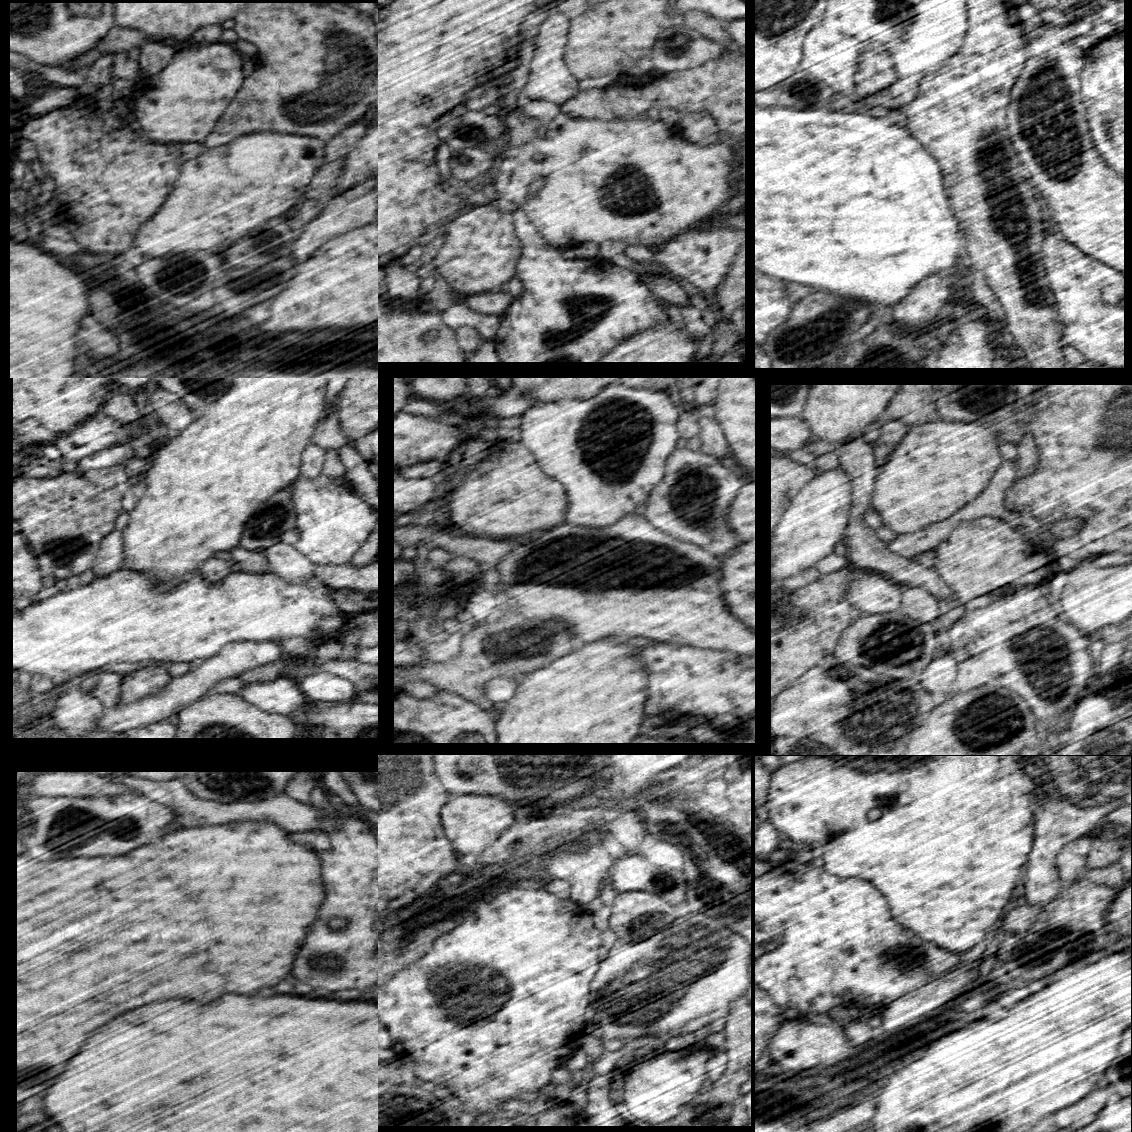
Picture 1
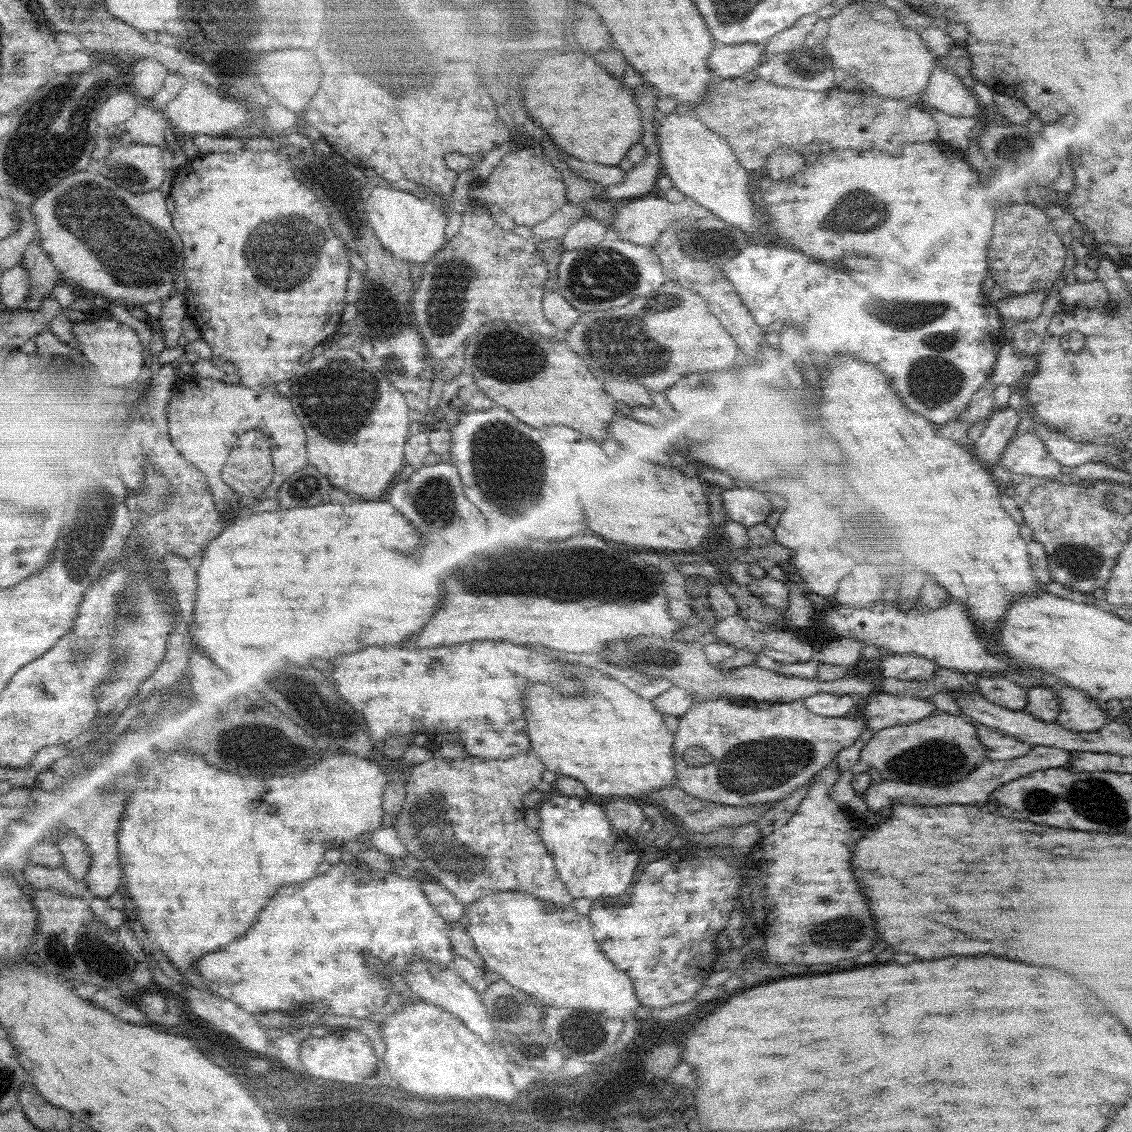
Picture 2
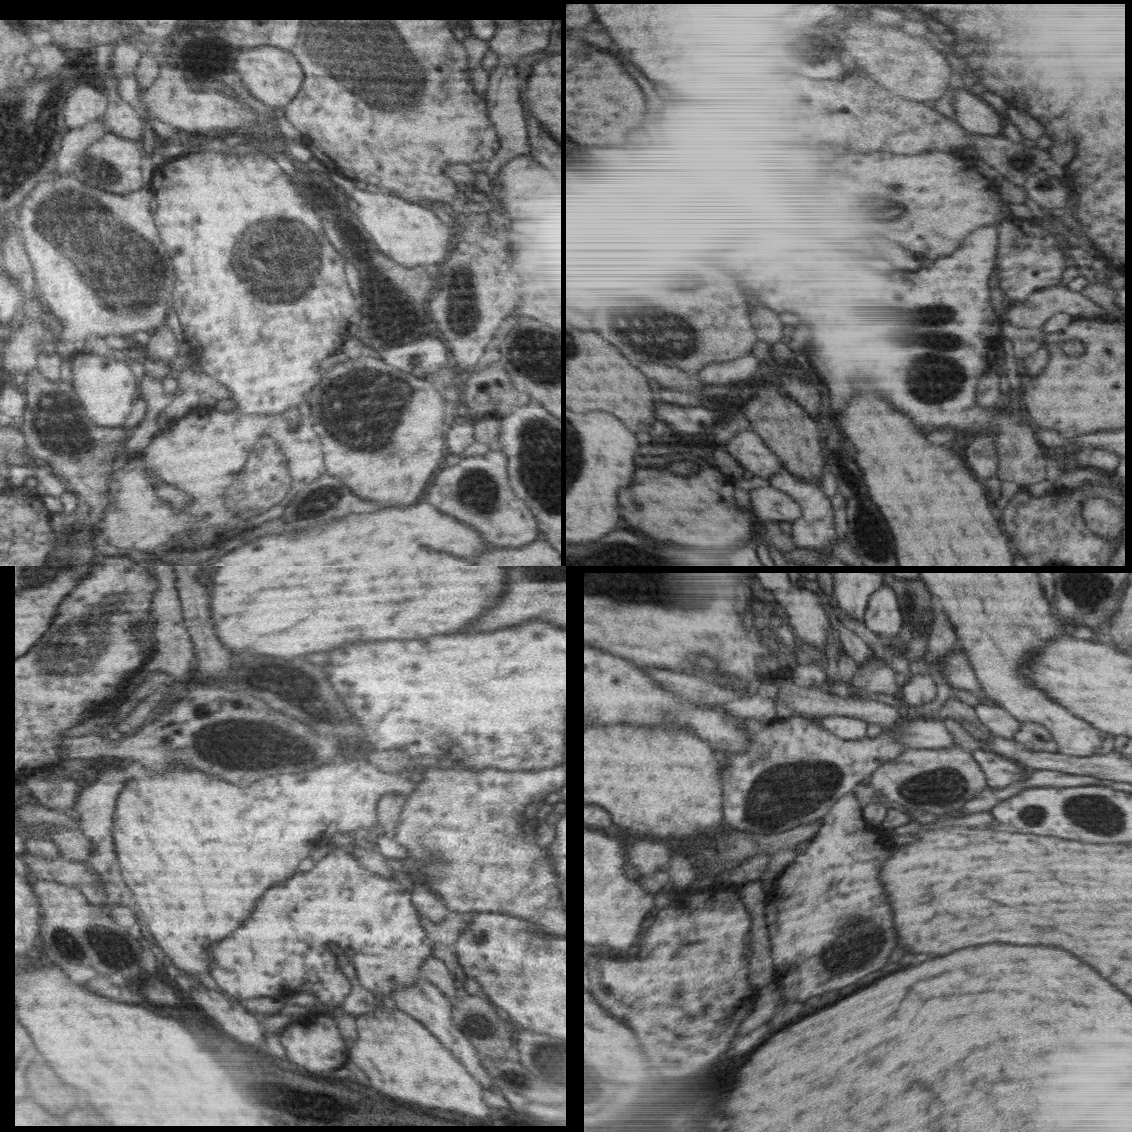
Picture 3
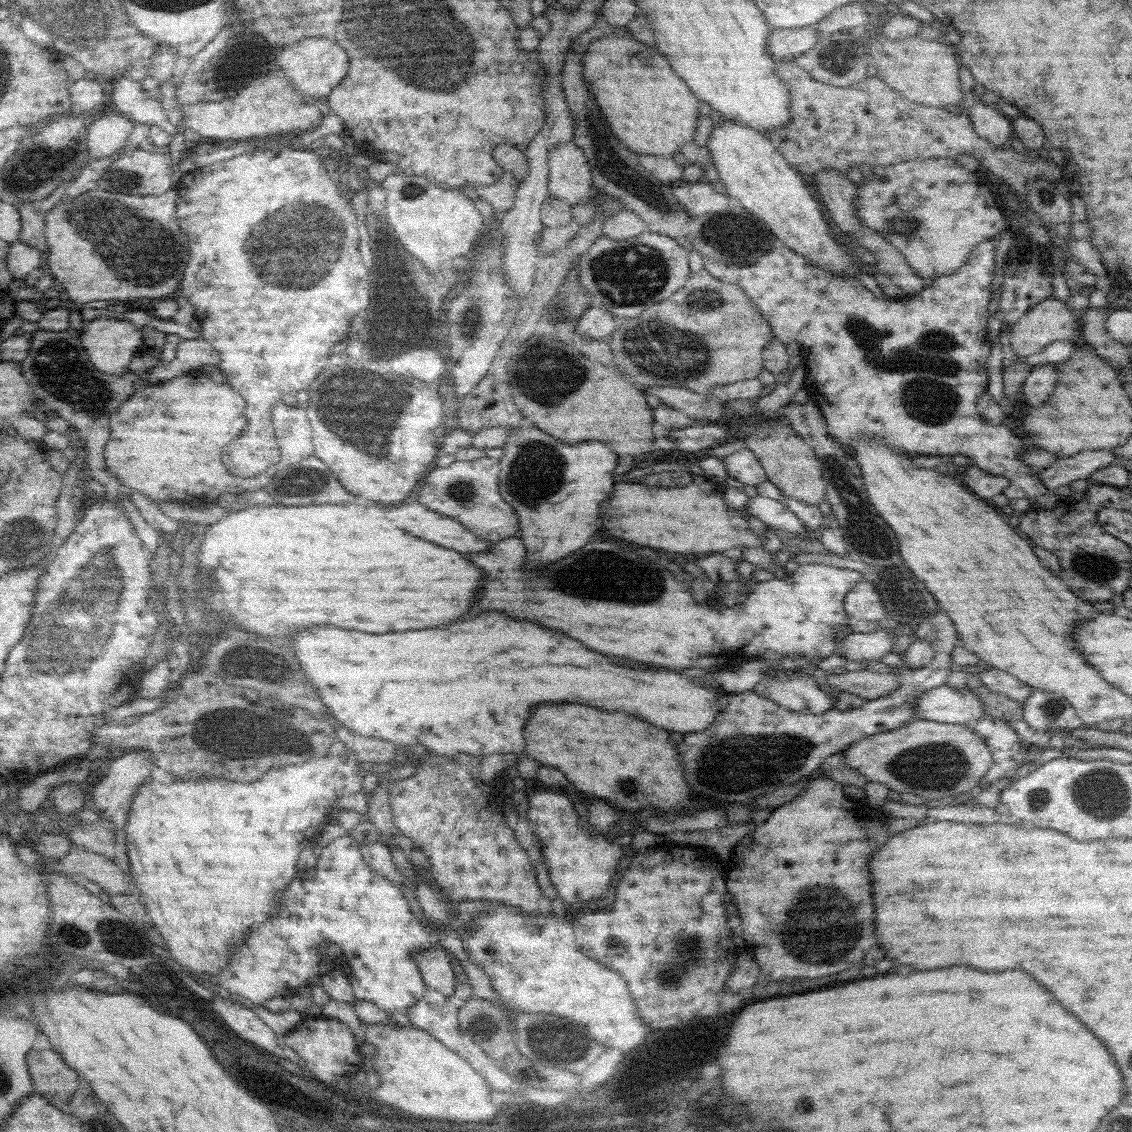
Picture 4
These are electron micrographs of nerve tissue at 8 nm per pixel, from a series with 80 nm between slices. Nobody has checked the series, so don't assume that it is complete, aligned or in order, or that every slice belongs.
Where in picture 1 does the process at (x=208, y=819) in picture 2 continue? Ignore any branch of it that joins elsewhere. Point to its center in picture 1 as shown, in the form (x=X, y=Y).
(x=951, y=837)

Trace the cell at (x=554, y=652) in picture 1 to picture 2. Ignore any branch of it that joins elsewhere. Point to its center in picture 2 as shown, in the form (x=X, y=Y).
(x=684, y=664)

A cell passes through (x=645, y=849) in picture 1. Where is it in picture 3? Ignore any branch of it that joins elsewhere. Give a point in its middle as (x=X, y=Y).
(x=86, y=104)

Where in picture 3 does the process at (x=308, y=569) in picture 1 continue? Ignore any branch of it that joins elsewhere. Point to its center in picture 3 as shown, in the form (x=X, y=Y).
(x=884, y=614)

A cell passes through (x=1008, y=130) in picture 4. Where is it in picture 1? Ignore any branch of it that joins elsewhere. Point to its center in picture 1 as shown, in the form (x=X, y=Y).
(x=549, y=81)

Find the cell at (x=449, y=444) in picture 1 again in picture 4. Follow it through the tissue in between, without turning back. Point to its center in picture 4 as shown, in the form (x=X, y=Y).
(x=743, y=466)

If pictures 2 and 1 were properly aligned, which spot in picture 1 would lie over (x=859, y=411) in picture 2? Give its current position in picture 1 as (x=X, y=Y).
(x=279, y=400)

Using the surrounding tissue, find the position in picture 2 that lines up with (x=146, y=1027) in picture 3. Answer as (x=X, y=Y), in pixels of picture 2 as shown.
(x=143, y=1045)

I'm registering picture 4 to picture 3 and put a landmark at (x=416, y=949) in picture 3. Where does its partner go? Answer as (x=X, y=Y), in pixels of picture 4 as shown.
(x=416, y=948)

